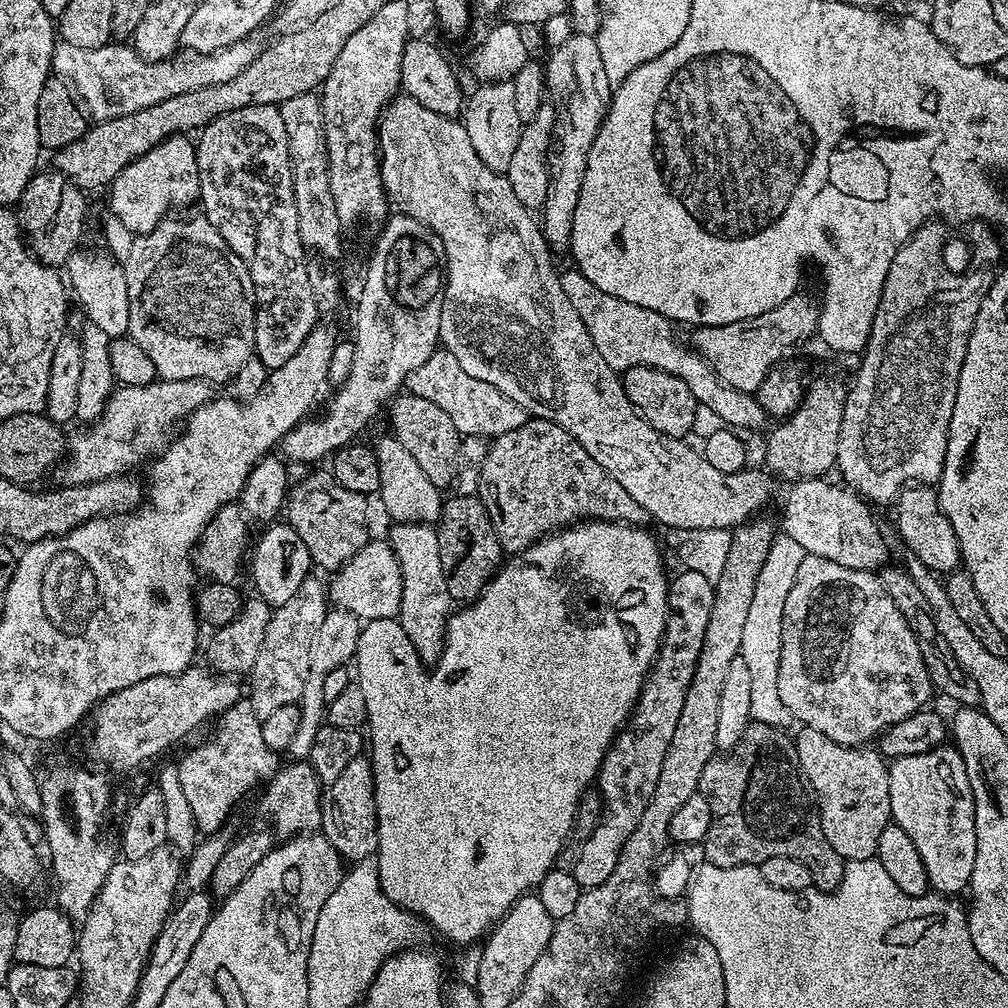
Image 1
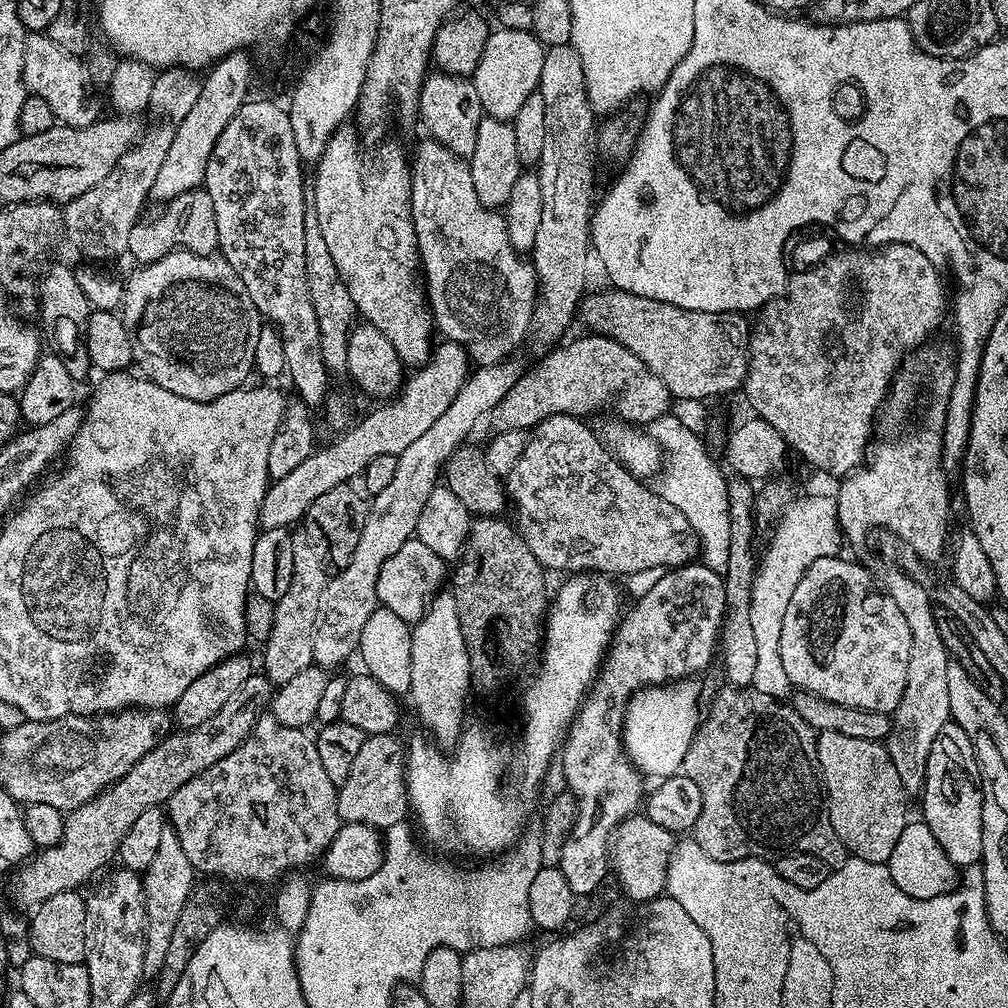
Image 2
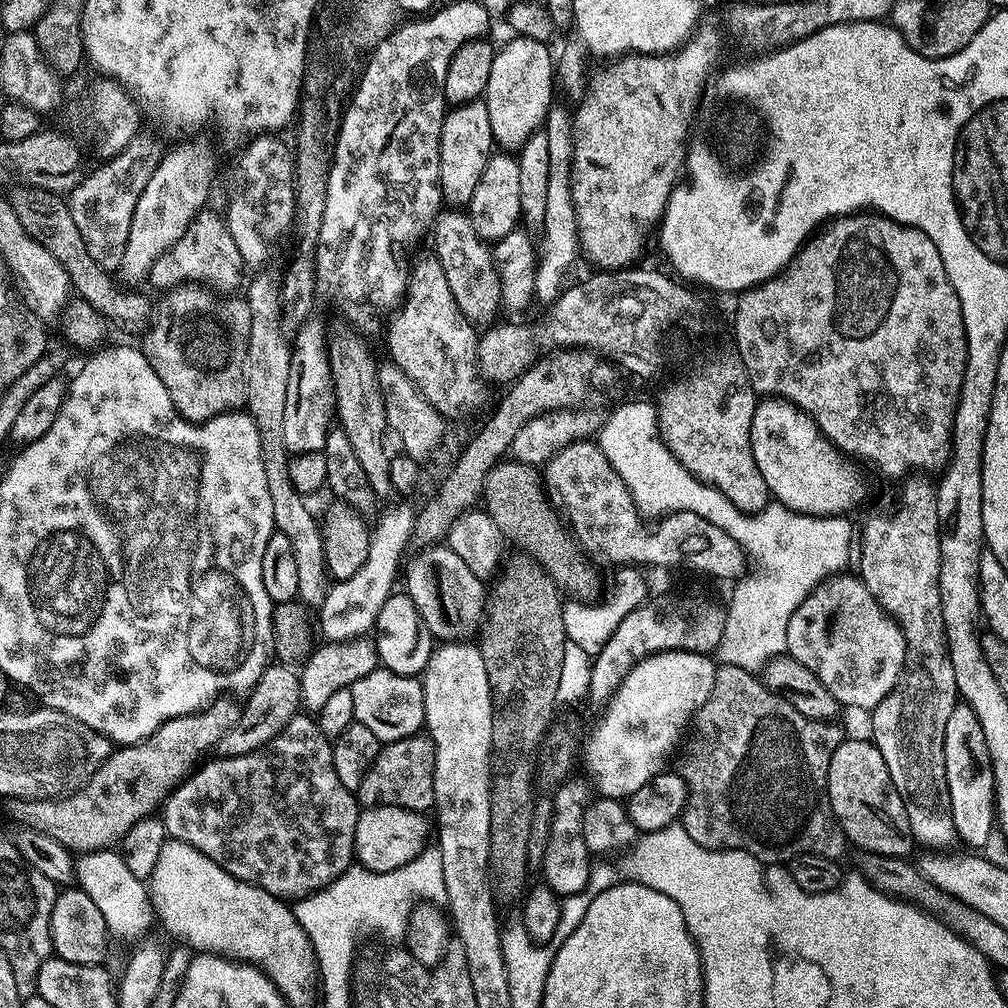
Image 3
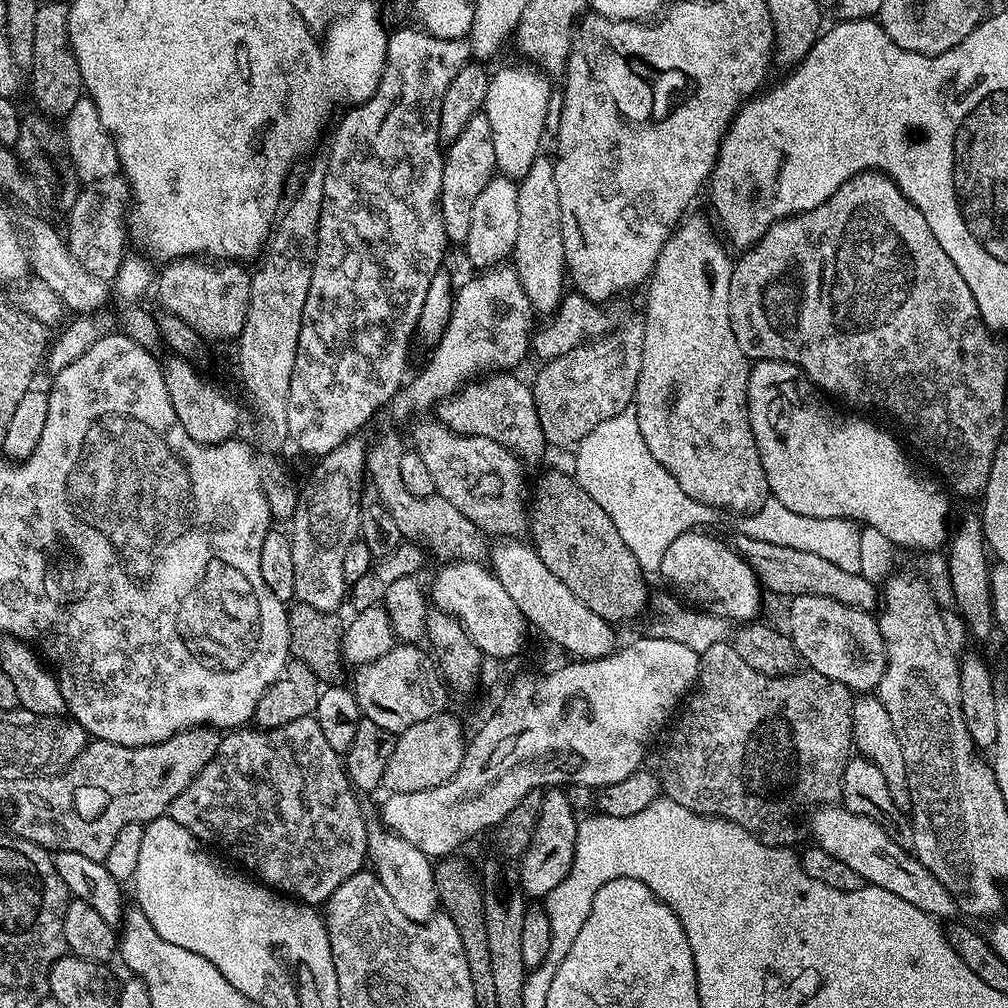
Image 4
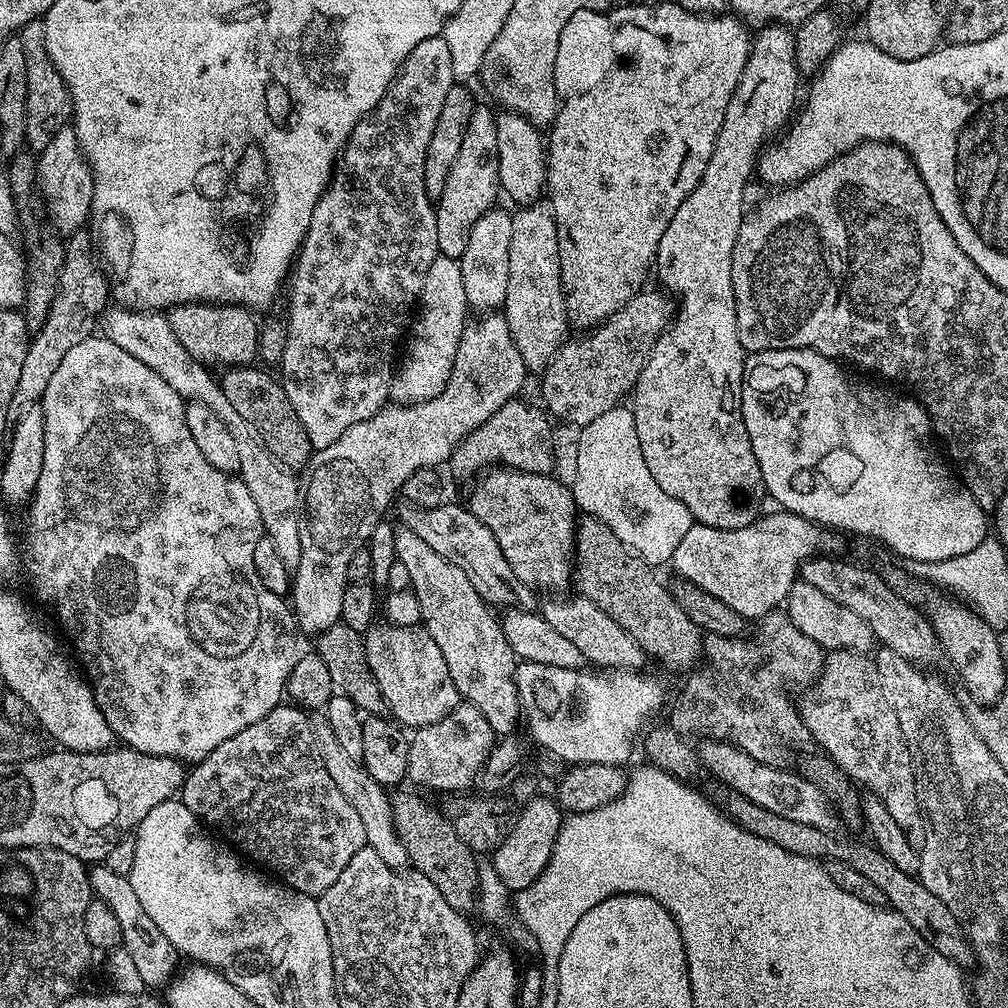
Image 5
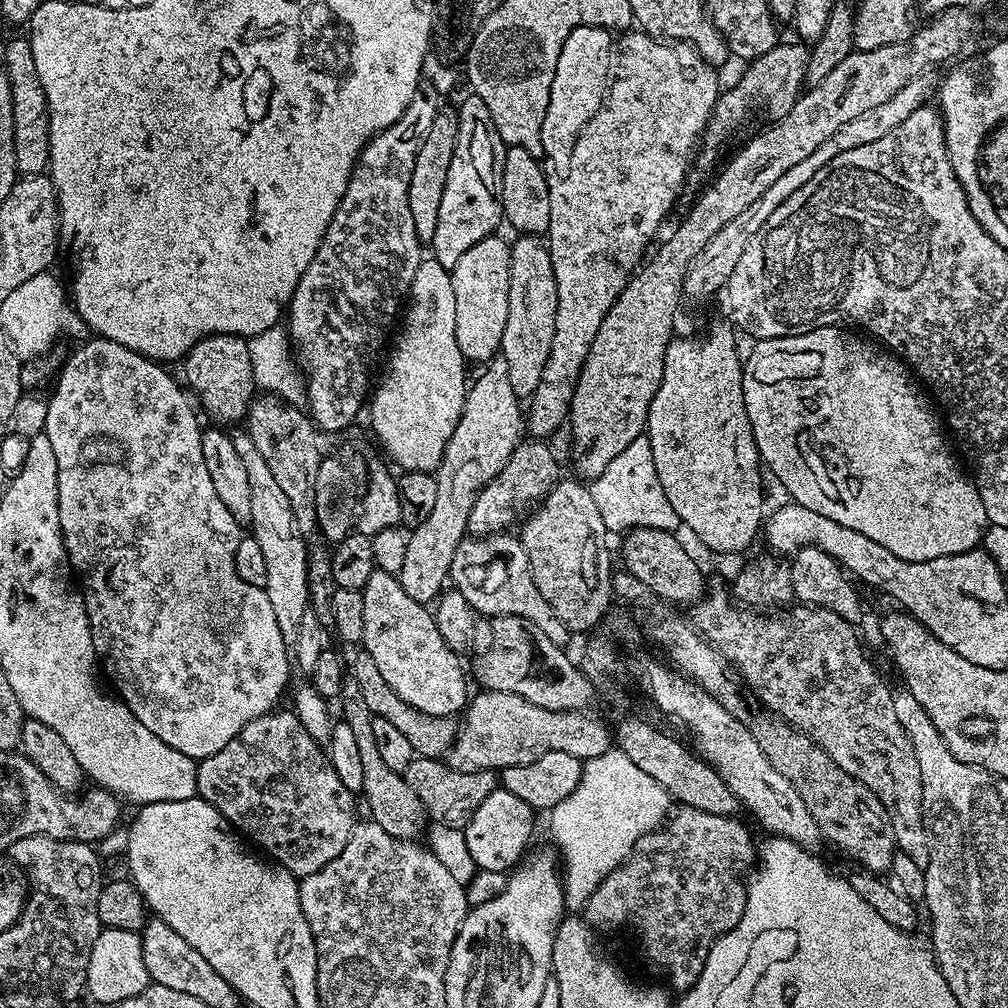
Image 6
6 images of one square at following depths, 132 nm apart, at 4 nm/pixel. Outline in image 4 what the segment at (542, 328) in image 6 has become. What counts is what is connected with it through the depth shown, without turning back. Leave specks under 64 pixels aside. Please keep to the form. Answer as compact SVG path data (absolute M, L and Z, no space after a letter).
M541 154L530 170L516 185L518 190L518 242L514 246L510 260L514 265L518 278L522 282L522 290L532 304L533 313L551 314L556 311L560 301L566 295L566 269L564 267L564 247L562 246L562 210L558 206L558 185L554 182L554 160L551 155Z

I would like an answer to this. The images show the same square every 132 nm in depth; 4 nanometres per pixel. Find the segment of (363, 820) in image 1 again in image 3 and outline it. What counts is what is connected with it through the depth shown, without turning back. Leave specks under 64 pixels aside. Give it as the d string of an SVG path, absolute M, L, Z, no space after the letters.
M427 734L407 736L395 740L393 744L384 744L376 760L366 770L362 786L356 793L357 801L364 808L377 808L380 804L389 804L399 808L409 808L412 812L431 809L434 804L434 758L436 745Z

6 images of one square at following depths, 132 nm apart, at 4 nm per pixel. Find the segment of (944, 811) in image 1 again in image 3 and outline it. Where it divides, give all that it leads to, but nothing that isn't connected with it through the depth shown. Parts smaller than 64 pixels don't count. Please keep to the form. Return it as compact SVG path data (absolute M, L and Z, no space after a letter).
M958 702L954 706L954 710L950 710L950 718L946 718L944 749L946 750L946 780L957 835L961 841L965 840L969 844L967 846L969 849L983 849L998 820L996 814L996 783L992 773L992 759L987 750L987 740L982 732L982 725L978 720L978 714L968 704Z

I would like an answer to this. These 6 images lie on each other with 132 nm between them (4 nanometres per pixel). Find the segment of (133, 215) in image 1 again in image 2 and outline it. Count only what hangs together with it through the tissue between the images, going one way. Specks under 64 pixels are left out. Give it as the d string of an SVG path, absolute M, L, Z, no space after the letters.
M205 190L178 194L178 198L167 201L163 208L164 213L157 220L141 219L134 230L130 230L128 252L137 260L137 265L149 264L177 250L197 252L203 256L217 251L219 236L215 228L213 199Z

